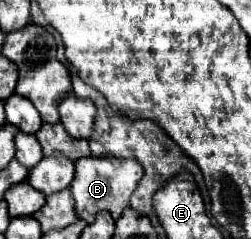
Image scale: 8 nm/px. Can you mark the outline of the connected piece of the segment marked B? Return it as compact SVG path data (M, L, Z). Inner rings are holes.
M83 157L75 161L75 179L71 193L75 197L75 213L79 219L93 223L99 211L109 211L113 219L119 219L123 209L129 207L129 197L143 177L143 167L135 159L111 159L111 157Z

